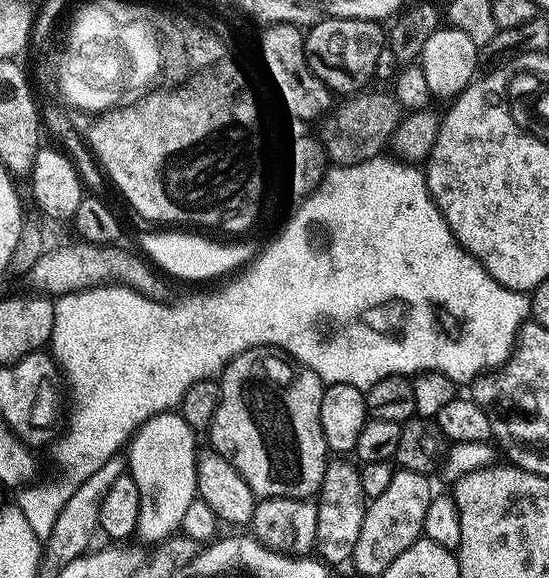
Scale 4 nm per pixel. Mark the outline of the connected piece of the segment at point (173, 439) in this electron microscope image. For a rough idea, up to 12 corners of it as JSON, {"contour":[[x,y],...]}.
{"contour":[[158,413],[128,442],[137,532],[162,543],[198,497],[195,429]]}

